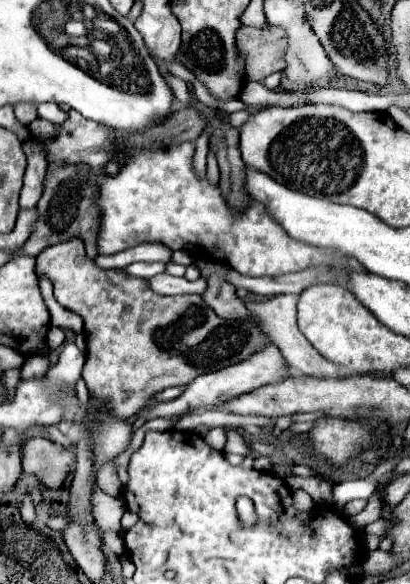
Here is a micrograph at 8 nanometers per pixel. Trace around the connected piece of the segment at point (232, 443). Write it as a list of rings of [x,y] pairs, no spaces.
[[[227,430],[227,444],[225,444],[225,452],[227,454],[241,454],[241,456],[249,456],[249,446],[245,444],[245,440],[241,438],[241,434]]]

